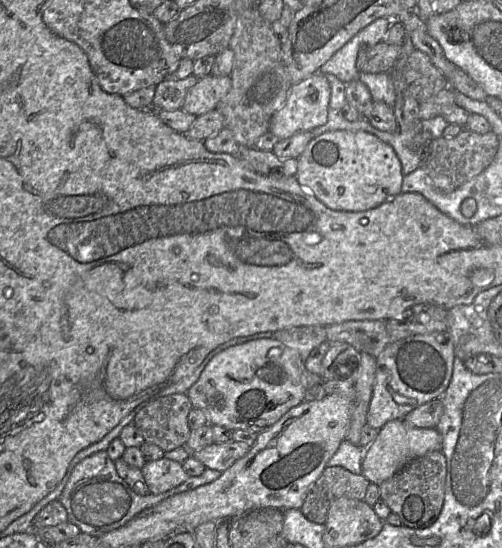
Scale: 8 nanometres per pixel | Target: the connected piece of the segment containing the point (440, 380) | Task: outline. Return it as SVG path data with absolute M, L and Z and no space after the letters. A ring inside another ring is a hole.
M447 331L418 334L390 342L375 358L376 373L367 412L367 424L380 429L388 421L402 419L413 409L440 398L448 388L456 357Z

